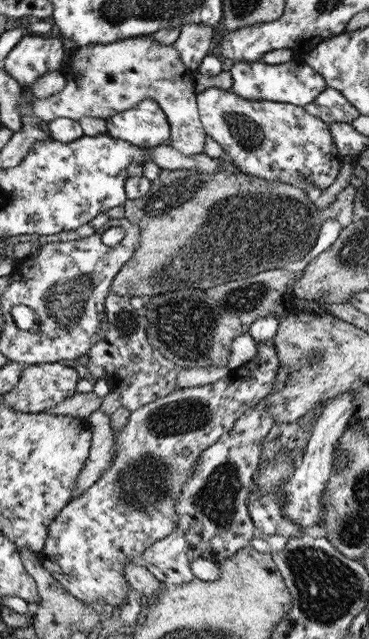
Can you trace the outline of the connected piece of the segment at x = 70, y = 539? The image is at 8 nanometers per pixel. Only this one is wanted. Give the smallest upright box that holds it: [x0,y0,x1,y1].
[38,339,281,610]

